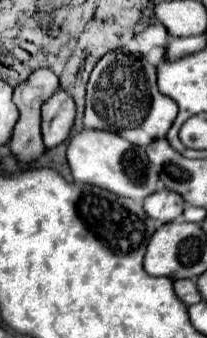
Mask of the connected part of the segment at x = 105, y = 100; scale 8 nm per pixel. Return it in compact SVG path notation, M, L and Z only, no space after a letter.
M127 48L107 52L101 62L95 64L87 84L85 128L99 128L105 132L117 132L135 146L147 146L153 140L165 138L177 116L177 104L159 94L157 70L143 56L131 54Z

